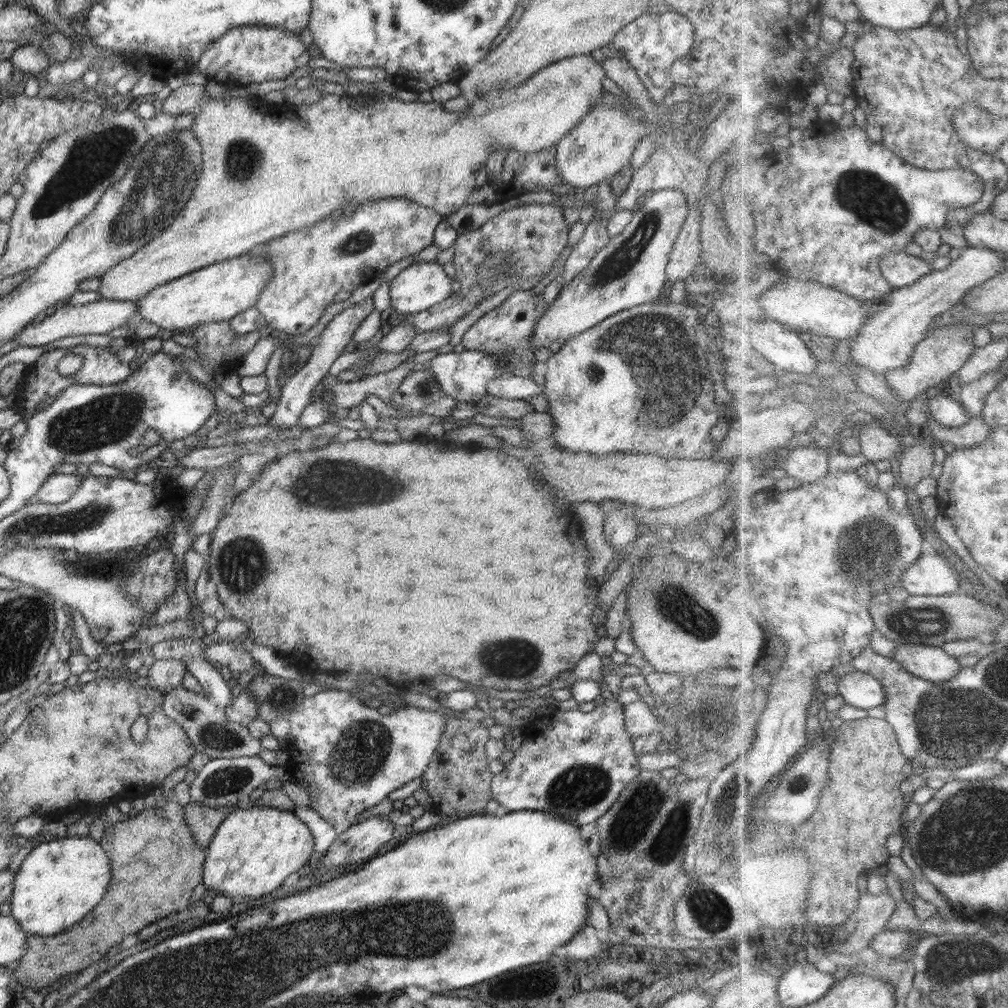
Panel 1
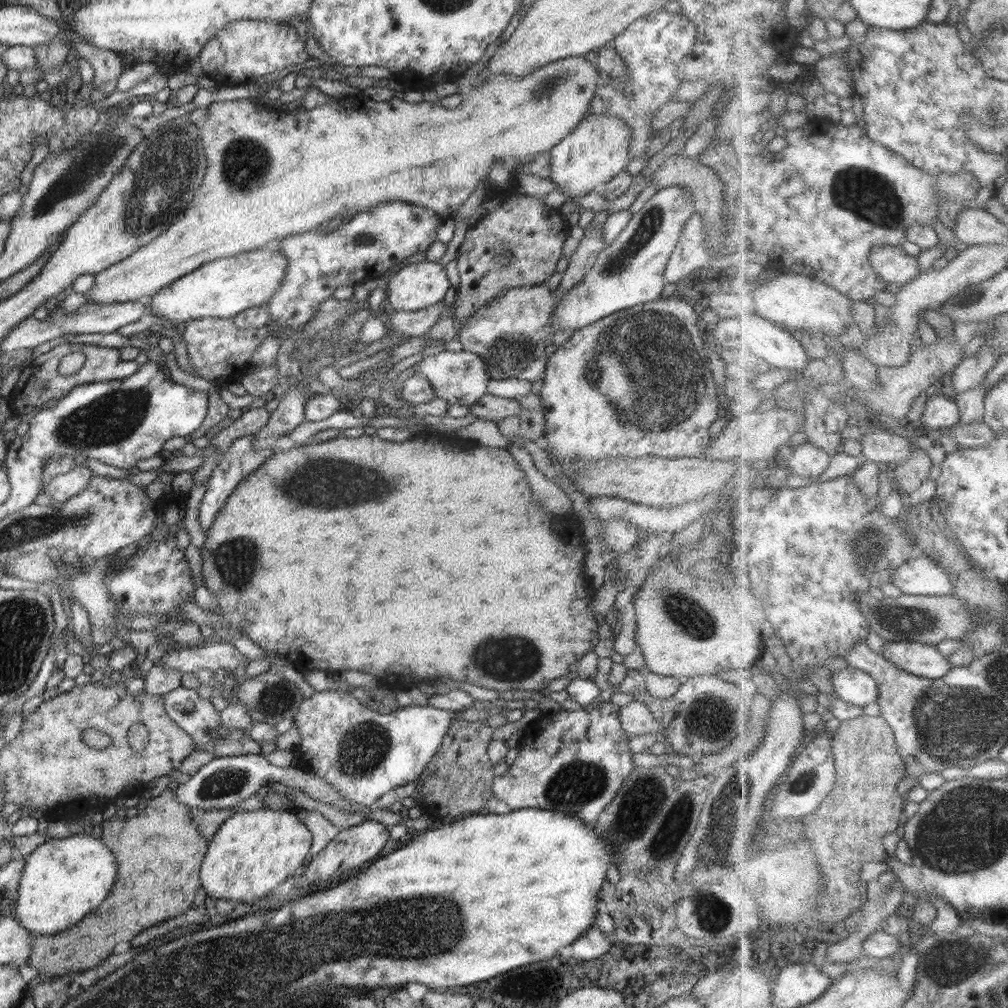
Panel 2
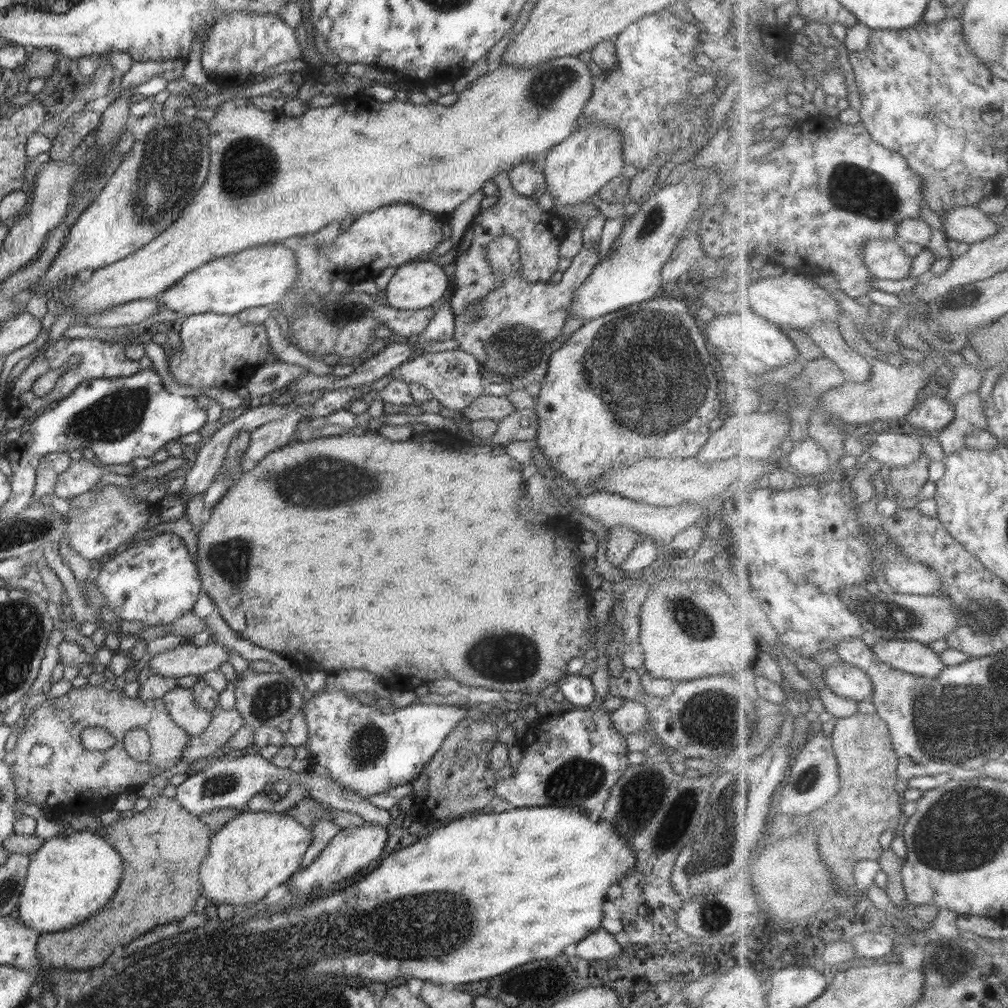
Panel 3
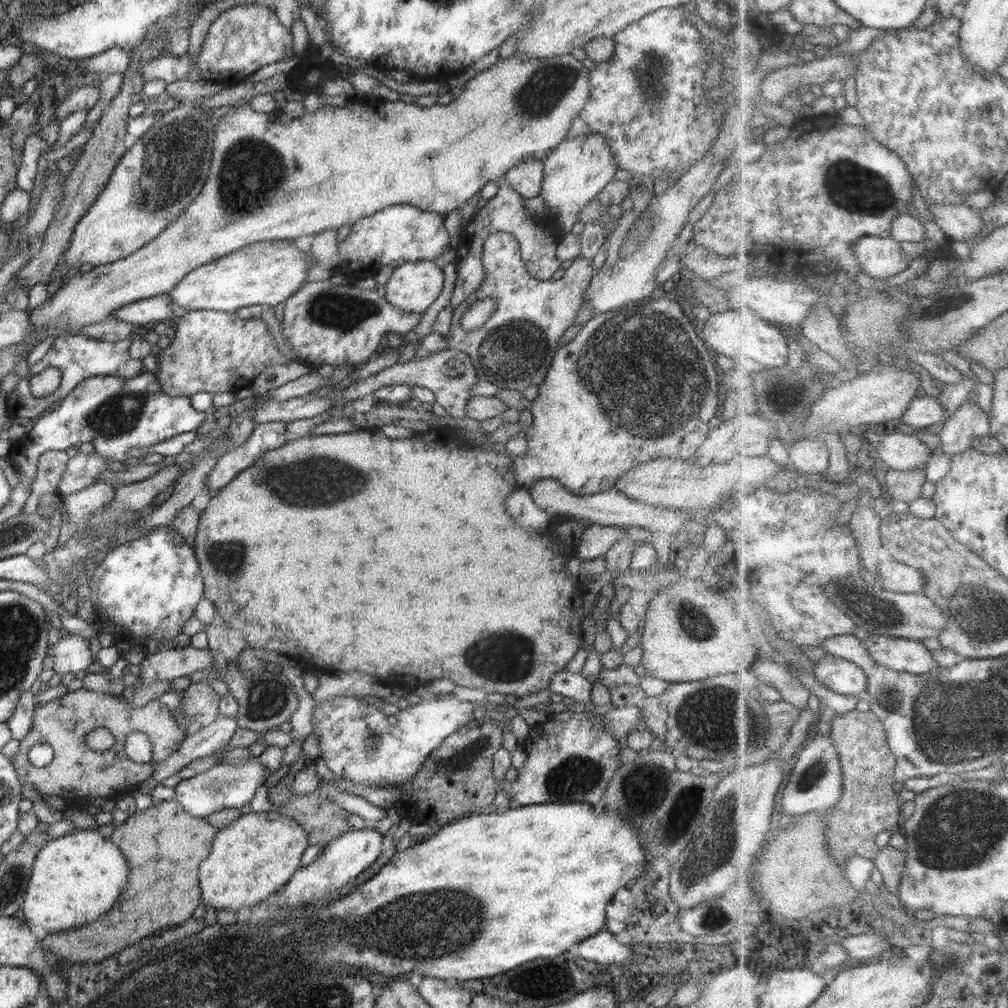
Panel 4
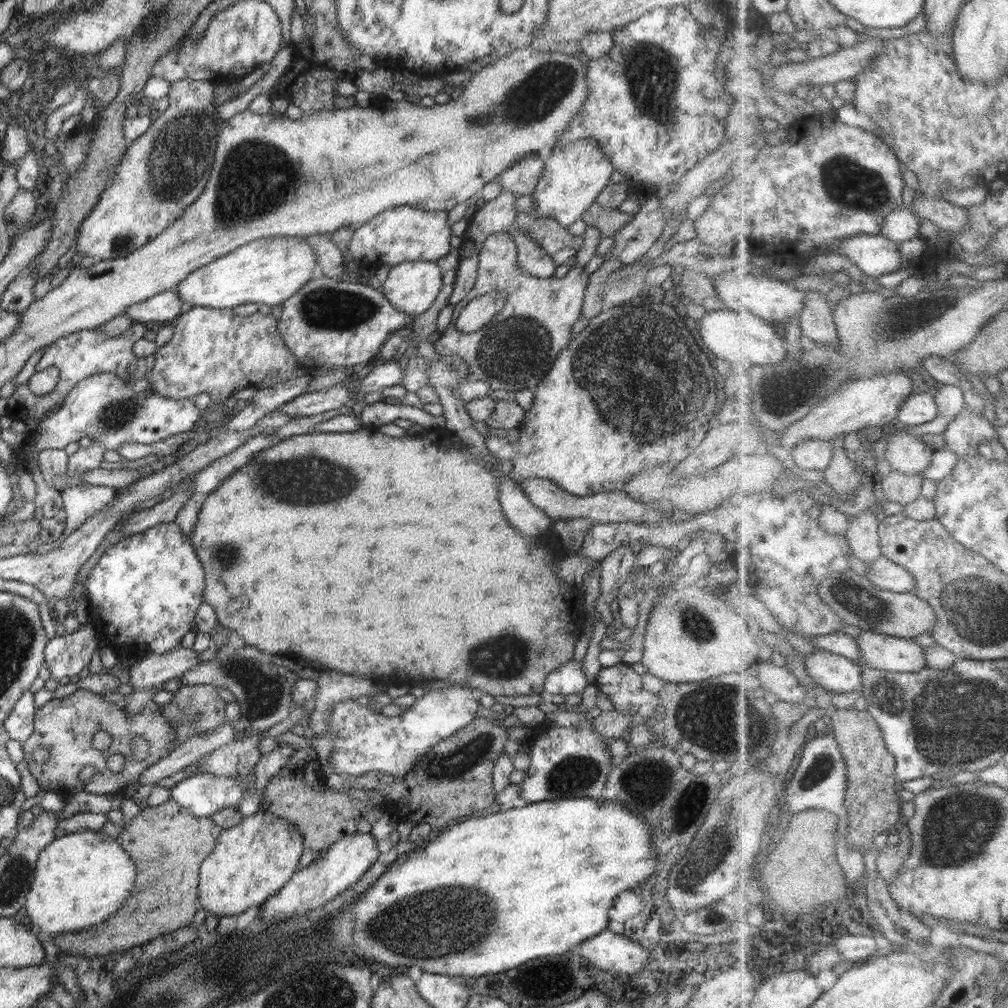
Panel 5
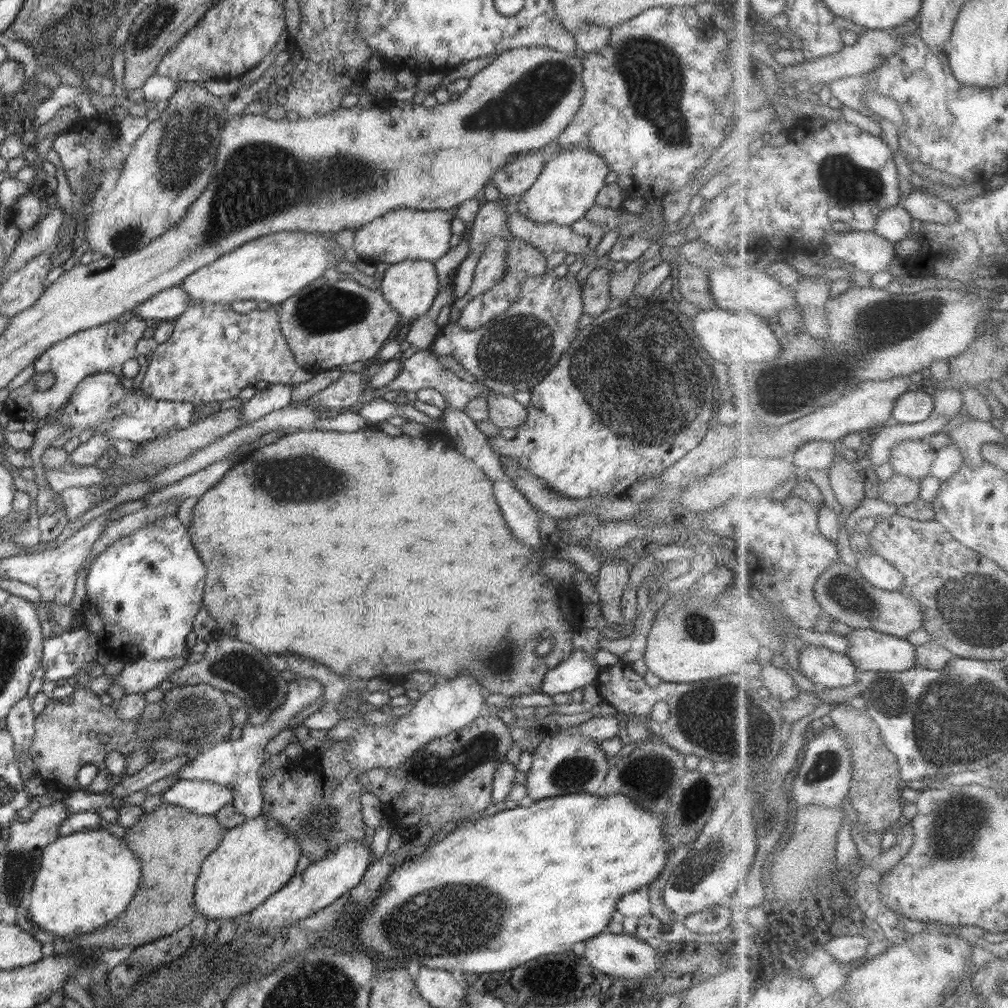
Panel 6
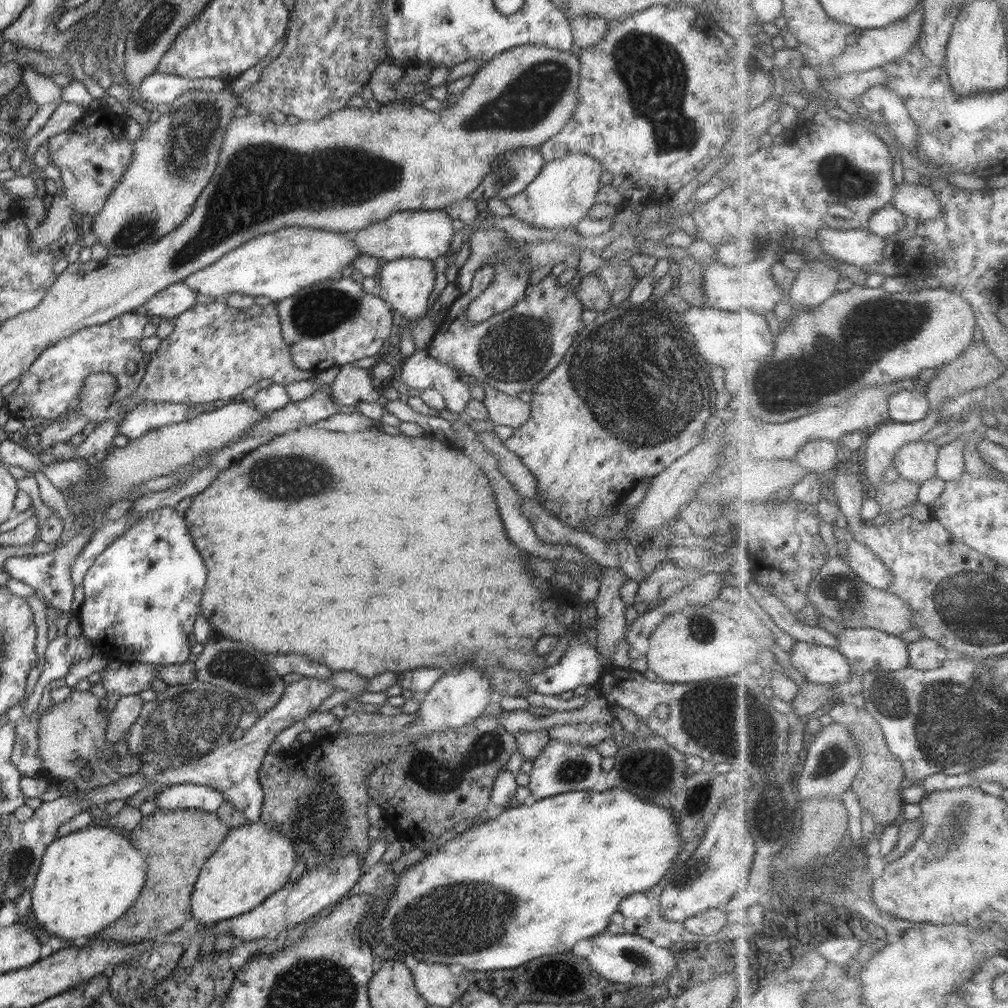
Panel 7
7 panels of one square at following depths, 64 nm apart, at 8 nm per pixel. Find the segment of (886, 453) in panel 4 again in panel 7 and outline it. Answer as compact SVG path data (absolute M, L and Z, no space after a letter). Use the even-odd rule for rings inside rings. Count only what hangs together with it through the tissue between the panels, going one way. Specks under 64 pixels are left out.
M914 441L900 449L894 467L901 477L924 486L938 477L941 447L935 441Z

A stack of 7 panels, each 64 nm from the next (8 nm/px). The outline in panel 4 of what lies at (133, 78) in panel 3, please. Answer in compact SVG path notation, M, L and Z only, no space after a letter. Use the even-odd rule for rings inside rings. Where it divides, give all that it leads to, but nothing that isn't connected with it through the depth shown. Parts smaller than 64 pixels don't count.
M246 3L225 9L218 18L214 19L207 30L204 43L198 54L193 56L188 52L181 57L157 56L139 68L143 79L165 80L169 85L176 80L189 78L189 72L195 68L204 81L223 83L225 87L244 82L248 75L252 75L262 66L284 60L284 54L293 52L290 28L286 28L276 17L276 13L258 3Z

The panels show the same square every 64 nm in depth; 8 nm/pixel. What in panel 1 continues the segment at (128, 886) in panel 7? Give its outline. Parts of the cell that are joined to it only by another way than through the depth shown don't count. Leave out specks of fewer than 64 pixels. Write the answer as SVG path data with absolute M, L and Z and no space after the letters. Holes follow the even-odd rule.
M92 837L49 838L24 858L13 882L11 900L4 910L25 930L28 935L52 937L68 931L80 922L102 900L111 879L111 860L99 841Z

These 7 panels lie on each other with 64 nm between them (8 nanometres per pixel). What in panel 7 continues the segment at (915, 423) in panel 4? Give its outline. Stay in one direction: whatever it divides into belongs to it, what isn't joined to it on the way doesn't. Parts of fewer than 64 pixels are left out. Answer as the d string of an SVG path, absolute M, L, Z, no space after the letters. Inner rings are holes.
M902 388L889 398L891 418L898 422L924 421L931 414L931 402L927 393Z

